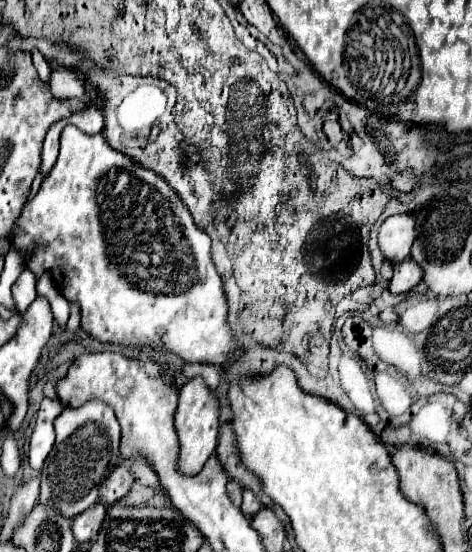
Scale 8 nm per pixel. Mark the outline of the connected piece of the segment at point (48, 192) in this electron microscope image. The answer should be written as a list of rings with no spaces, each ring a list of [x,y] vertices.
[[[67,126],[61,134],[61,150],[59,150],[59,158],[55,162],[55,166],[51,168],[49,176],[43,180],[39,192],[33,196],[33,200],[29,200],[23,206],[21,216],[17,218],[17,226],[19,226],[19,234],[17,234],[17,248],[25,252],[25,266],[39,276],[41,272],[49,272],[49,276],[53,278],[53,282],[57,282],[57,290],[69,300],[69,302],[79,302],[81,308],[81,326],[85,332],[89,332],[91,336],[95,336],[99,342],[115,342],[115,344],[139,344],[139,346],[157,346],[157,348],[167,348],[171,352],[175,352],[177,356],[181,356],[185,362],[199,362],[199,364],[213,364],[223,368],[229,368],[233,364],[233,360],[237,360],[239,352],[241,352],[241,344],[237,340],[237,336],[233,334],[227,316],[229,316],[229,306],[227,306],[227,296],[223,292],[223,282],[221,276],[217,274],[211,254],[209,254],[209,246],[211,240],[205,232],[201,232],[189,210],[185,208],[185,204],[181,202],[181,198],[177,196],[177,192],[173,192],[173,188],[155,172],[141,168],[137,162],[133,162],[129,156],[113,150],[103,134],[95,134],[95,136],[85,136],[83,132],[79,132],[75,126]]]

